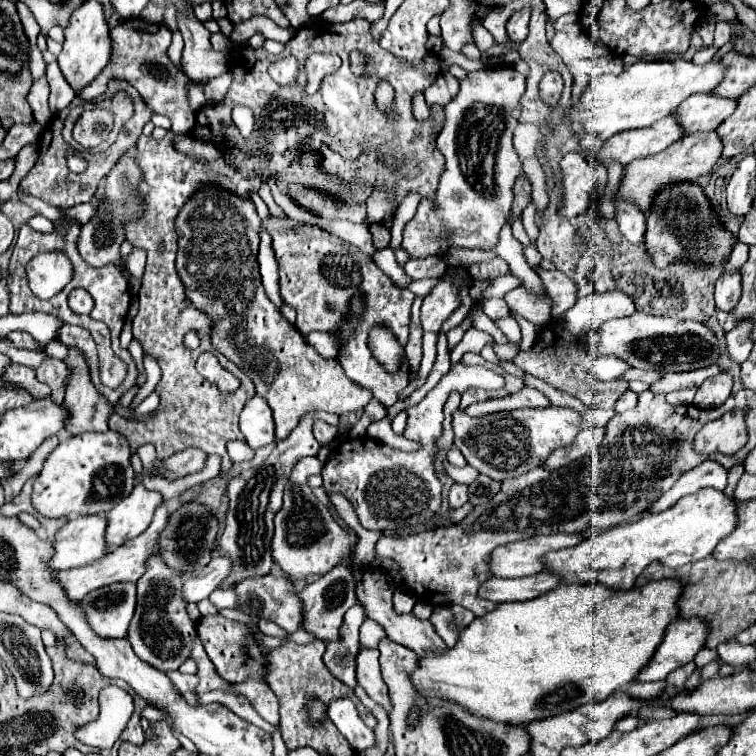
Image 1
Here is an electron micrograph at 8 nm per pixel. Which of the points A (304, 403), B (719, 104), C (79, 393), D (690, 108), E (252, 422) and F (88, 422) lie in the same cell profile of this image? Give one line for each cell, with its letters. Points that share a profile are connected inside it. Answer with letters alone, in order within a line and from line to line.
A
B D
C F
E

